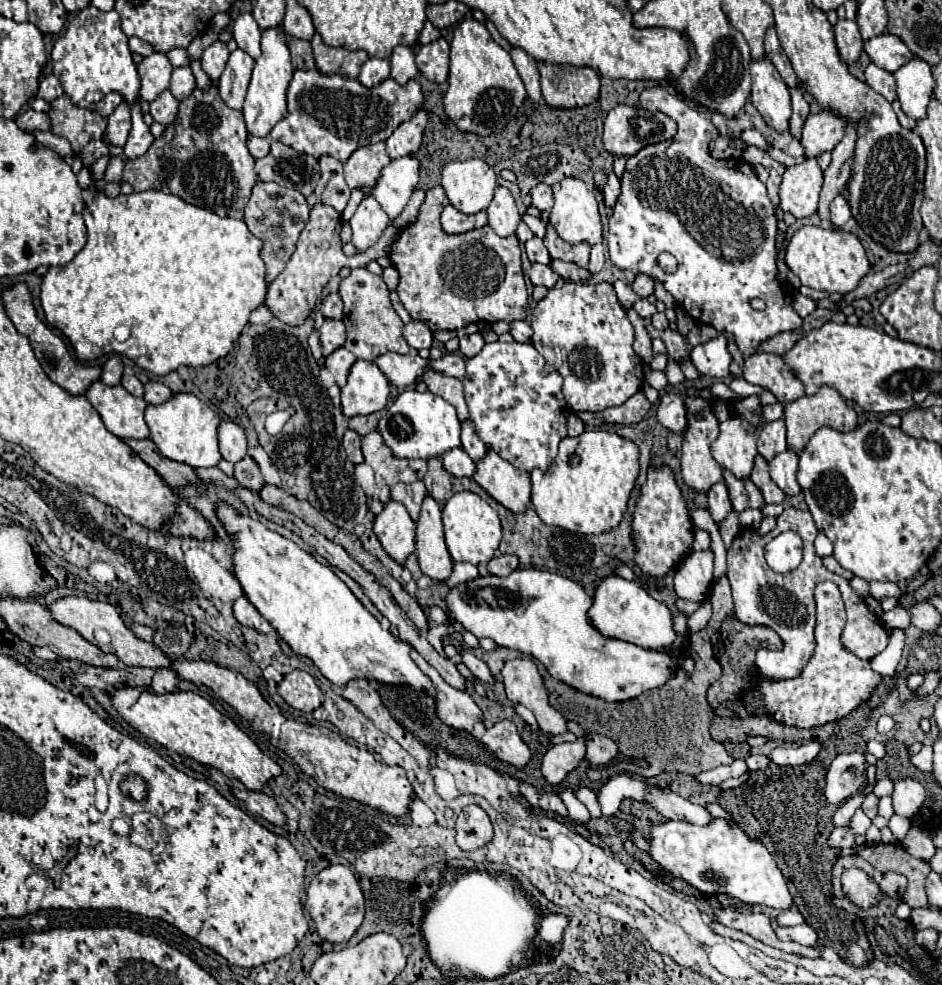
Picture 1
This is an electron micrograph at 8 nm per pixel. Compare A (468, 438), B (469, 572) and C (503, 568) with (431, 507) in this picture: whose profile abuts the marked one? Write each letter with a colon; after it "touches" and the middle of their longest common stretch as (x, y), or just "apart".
A: apart
B: touches (451, 571)
C: apart

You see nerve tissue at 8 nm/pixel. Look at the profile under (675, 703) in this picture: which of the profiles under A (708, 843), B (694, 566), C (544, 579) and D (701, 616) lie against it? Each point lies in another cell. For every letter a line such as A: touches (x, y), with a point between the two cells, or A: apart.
A: apart
B: touches (711, 589)
C: touches (596, 695)
D: touches (709, 618)

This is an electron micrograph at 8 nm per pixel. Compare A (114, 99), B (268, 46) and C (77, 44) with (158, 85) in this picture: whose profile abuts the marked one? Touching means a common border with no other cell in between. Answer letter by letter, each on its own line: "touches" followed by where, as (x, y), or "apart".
A: apart
B: apart
C: touches (140, 79)

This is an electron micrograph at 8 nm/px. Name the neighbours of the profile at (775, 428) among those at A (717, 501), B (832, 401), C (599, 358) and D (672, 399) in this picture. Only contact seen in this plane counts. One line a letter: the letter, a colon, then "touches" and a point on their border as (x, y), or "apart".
A: apart
B: touches (786, 433)
C: apart
D: apart

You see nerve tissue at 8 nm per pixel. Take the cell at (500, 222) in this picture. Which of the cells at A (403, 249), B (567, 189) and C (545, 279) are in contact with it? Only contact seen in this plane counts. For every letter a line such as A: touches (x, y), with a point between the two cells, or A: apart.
A: touches (497, 233)
B: apart
C: apart

